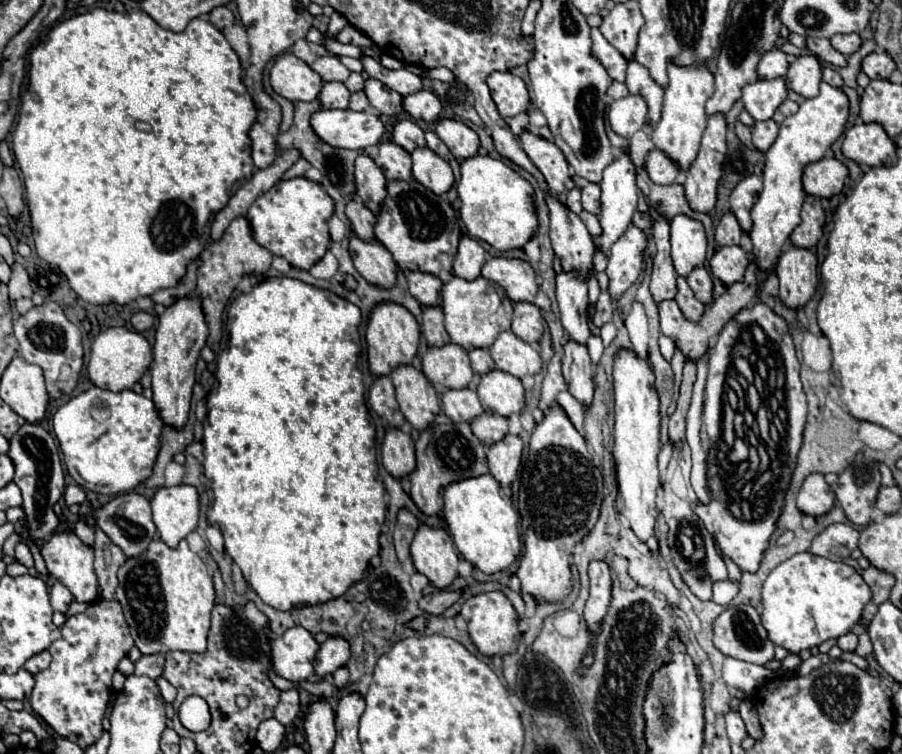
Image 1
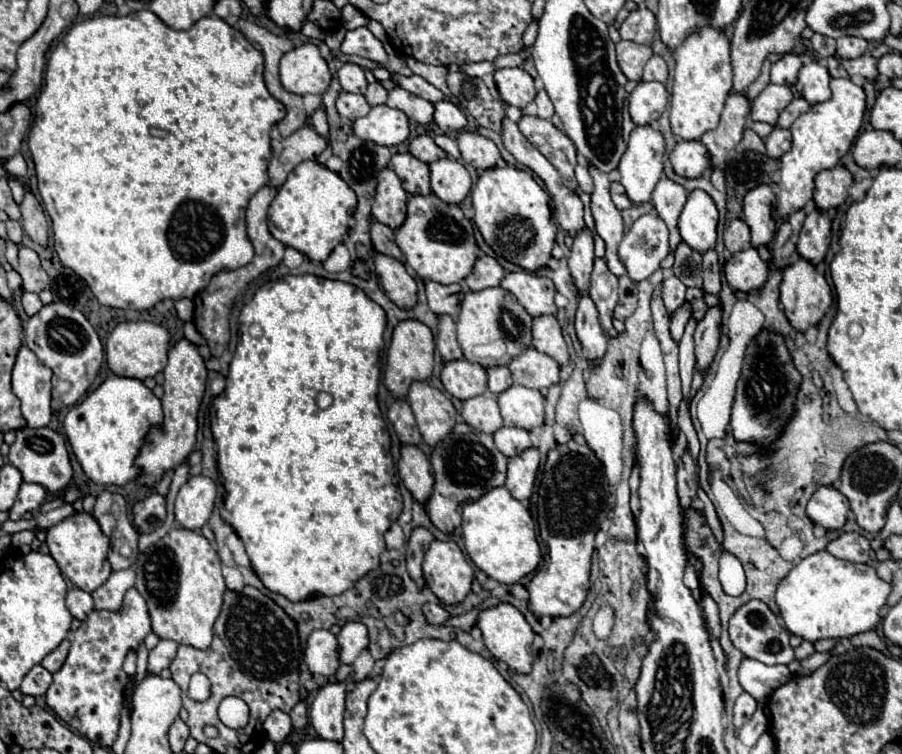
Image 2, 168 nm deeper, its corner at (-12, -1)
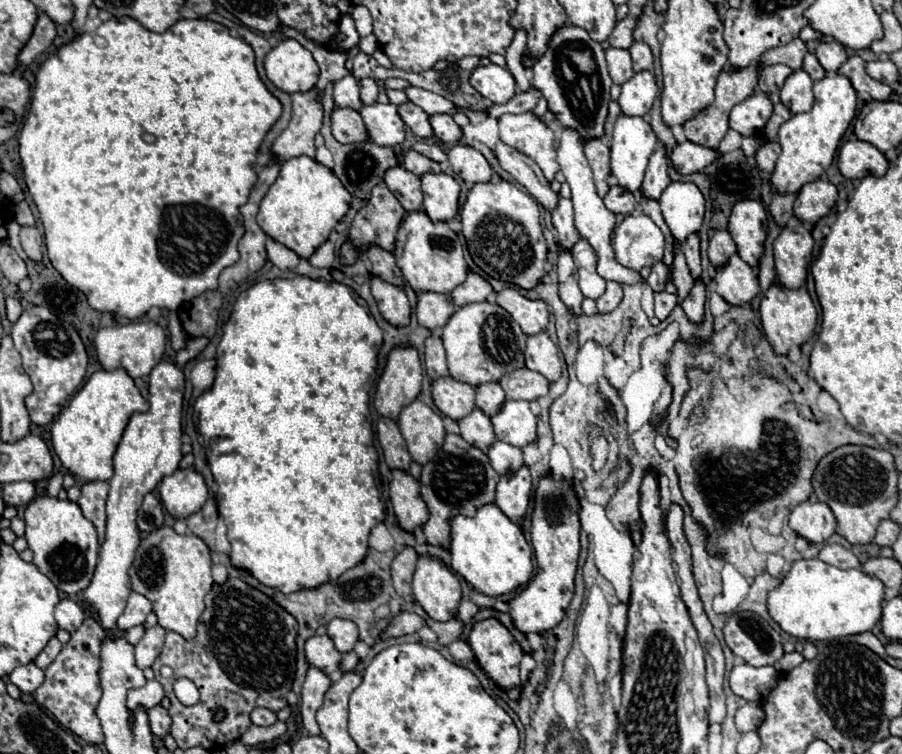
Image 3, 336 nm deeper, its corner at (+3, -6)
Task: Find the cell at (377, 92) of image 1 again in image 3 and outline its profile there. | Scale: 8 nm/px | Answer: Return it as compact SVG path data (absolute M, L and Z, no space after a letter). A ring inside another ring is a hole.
M404 102L398 106L398 112L400 112L400 118L404 120L404 124L410 126L416 136L420 136L420 138L432 136L432 126L428 122L428 114L420 106L416 106L412 102Z

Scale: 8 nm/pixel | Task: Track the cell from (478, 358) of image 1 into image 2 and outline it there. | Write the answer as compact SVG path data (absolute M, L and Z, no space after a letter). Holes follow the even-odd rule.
M491 367L487 369L487 375L489 375L489 391L495 395L503 393L507 387L513 385L511 371L507 367Z

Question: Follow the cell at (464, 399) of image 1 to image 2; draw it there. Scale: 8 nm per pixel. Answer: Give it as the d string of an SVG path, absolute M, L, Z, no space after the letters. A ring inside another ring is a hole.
M479 395L479 397L463 401L461 415L473 429L489 433L489 435L493 435L497 429L503 427L497 399L491 395Z

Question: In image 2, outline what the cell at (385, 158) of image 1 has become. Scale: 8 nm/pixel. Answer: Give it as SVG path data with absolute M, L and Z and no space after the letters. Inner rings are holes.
M397 153L391 159L391 169L399 175L409 195L429 195L429 165L415 159L411 153Z

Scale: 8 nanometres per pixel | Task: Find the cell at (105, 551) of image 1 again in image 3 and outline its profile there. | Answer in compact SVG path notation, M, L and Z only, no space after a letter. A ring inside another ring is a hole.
M86 482L82 486L82 496L78 506L82 514L96 526L98 542L104 542L106 536L106 498L108 498L108 482Z

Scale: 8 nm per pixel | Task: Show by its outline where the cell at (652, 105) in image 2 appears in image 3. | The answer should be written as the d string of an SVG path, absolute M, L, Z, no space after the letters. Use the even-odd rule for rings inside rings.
M652 72L634 74L628 82L622 84L622 94L618 98L622 114L642 118L652 108L656 94L658 94L658 86Z

